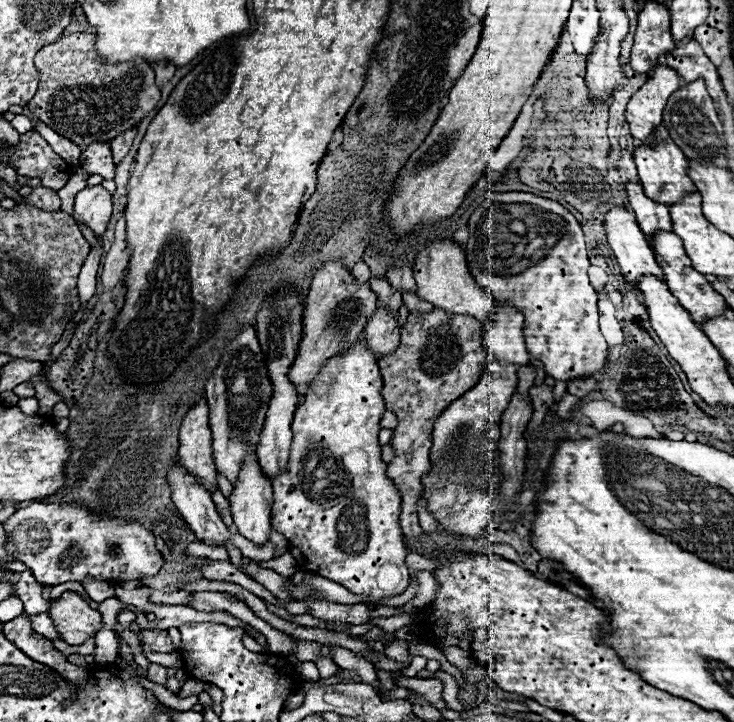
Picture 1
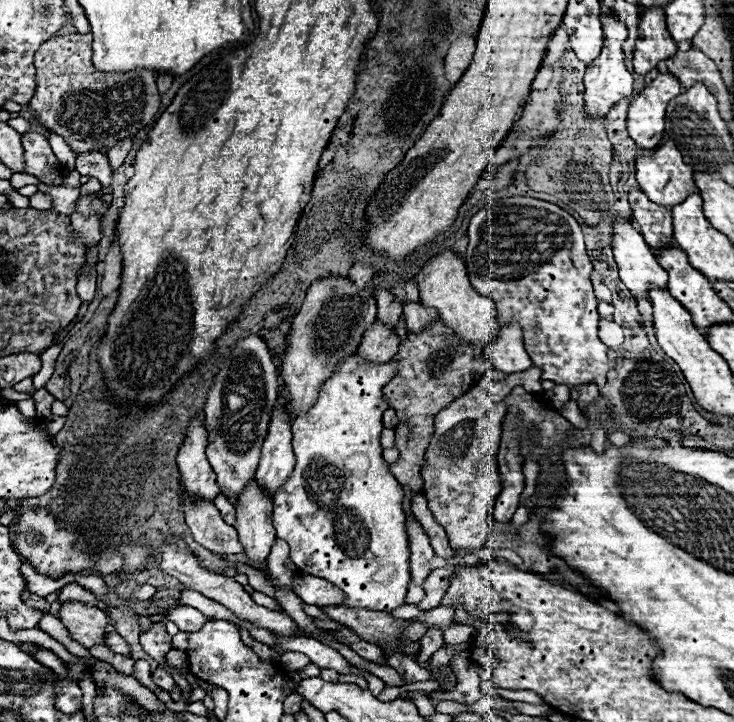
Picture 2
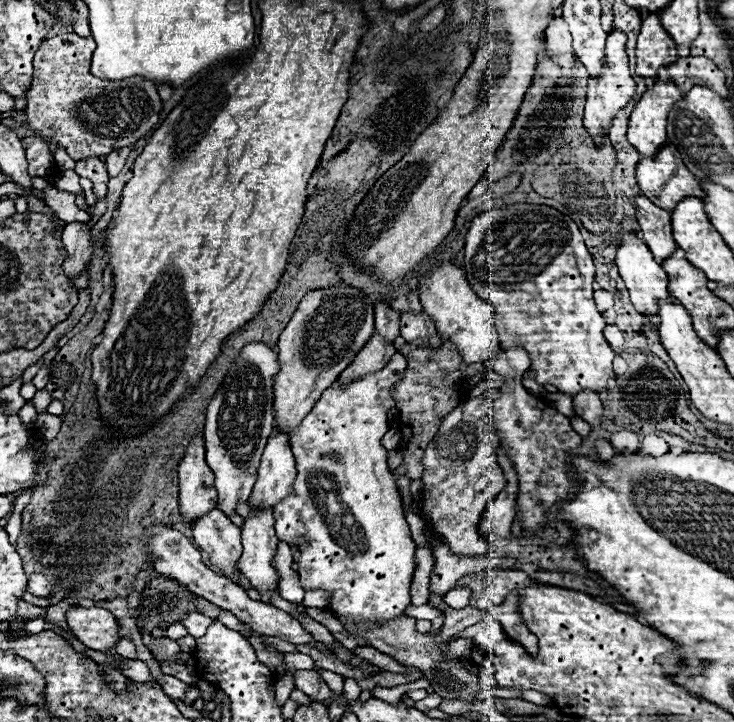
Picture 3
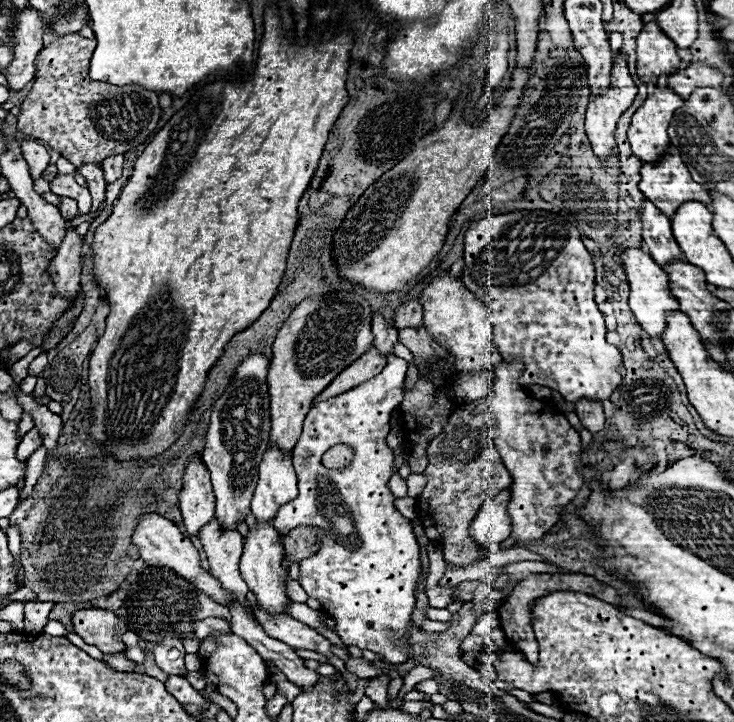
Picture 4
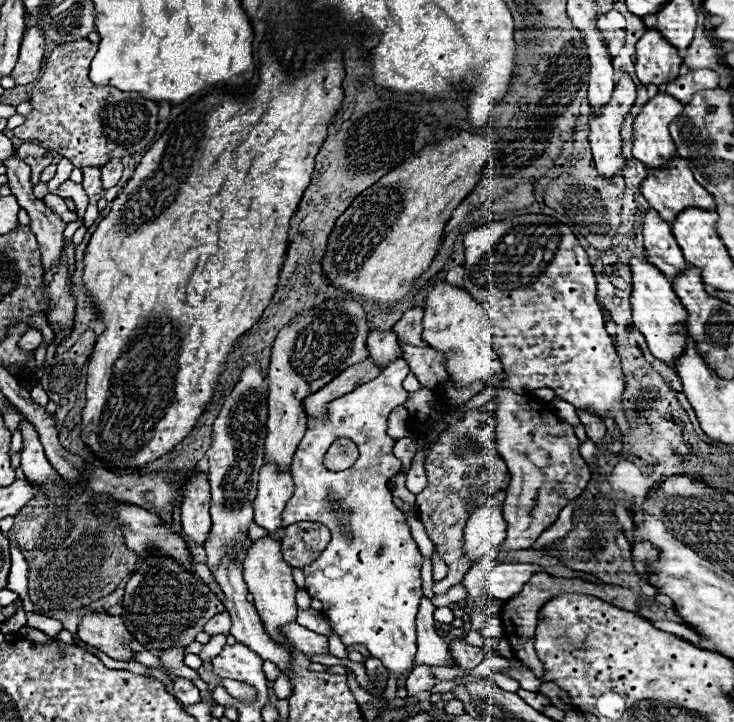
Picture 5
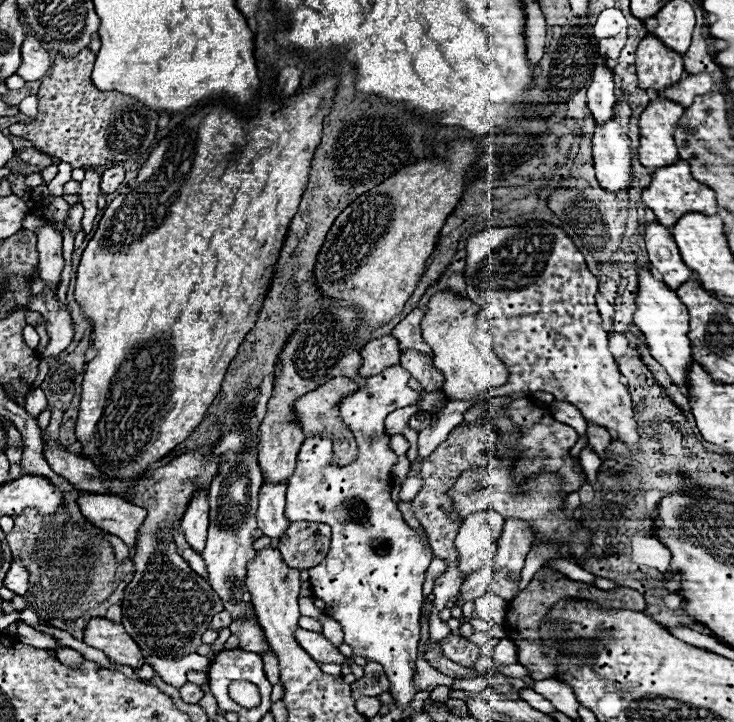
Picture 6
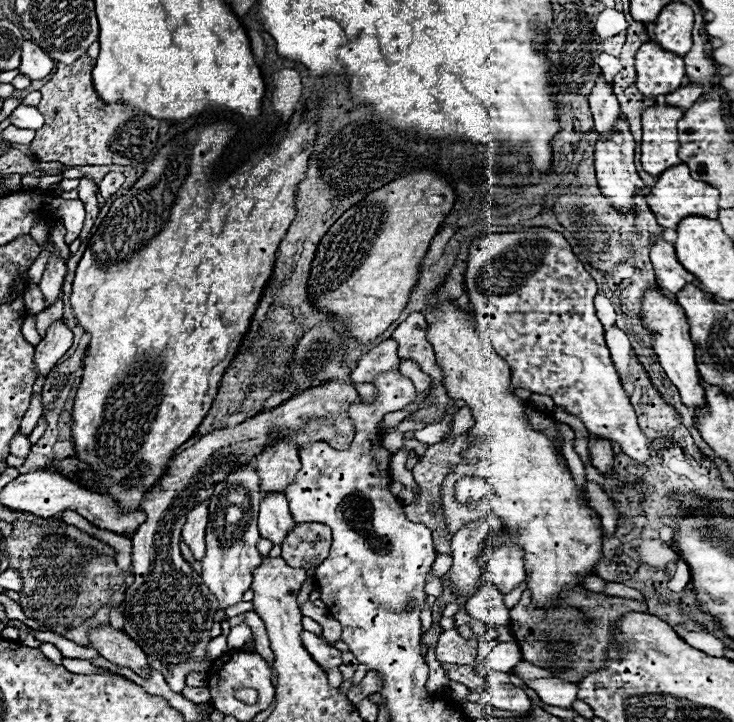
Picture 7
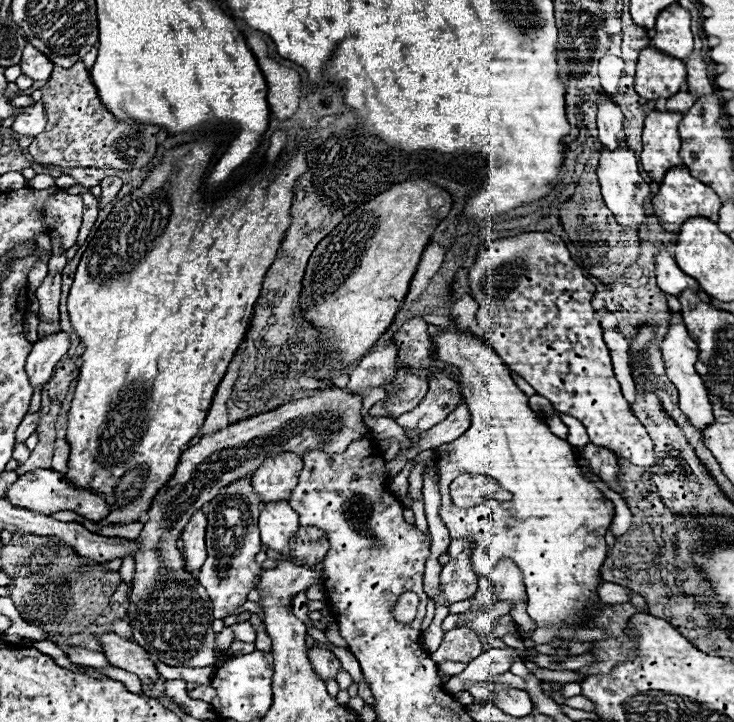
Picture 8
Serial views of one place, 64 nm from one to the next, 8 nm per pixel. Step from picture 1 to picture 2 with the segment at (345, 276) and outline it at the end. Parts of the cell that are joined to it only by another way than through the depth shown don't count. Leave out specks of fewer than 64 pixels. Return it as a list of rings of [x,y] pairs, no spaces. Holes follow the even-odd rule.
[[[326,276],[314,282],[300,312],[294,318],[292,332],[288,336],[288,350],[282,358],[282,378],[288,392],[288,412],[292,418],[304,414],[316,398],[318,386],[330,378],[336,362],[350,356],[362,342],[366,328],[376,320],[376,298],[366,290],[358,288],[346,276]]]

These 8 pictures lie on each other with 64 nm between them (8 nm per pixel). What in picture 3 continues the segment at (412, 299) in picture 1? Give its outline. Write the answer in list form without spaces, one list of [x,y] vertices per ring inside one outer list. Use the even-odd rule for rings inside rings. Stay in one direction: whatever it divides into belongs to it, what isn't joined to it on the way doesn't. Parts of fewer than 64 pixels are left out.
[[[404,312],[402,314],[402,326],[400,326],[400,334],[406,338],[406,342],[412,342],[414,338],[426,338],[432,344],[438,344],[438,336],[436,336],[436,326],[430,314],[420,312]]]

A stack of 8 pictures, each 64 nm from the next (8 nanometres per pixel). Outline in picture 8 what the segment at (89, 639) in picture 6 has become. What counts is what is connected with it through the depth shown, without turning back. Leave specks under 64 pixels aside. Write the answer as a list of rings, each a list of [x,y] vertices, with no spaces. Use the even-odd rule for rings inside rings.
[[[114,632],[102,634],[98,638],[100,648],[106,656],[106,660],[112,666],[118,666],[122,670],[134,672],[142,684],[154,684],[154,680],[158,678],[158,670],[154,666],[154,662],[150,660],[150,656],[146,654],[146,650],[142,650],[142,646],[138,646],[132,640],[126,640]]]

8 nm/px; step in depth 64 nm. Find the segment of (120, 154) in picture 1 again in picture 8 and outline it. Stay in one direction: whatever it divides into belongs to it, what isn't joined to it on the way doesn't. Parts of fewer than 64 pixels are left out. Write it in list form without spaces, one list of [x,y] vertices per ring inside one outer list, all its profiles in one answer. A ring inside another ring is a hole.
[[[108,176],[108,178],[104,178],[104,180],[100,182],[100,188],[102,188],[102,198],[100,198],[100,202],[102,202],[102,204],[108,204],[108,202],[118,194],[118,190],[122,188],[122,180],[120,180],[118,176]]]

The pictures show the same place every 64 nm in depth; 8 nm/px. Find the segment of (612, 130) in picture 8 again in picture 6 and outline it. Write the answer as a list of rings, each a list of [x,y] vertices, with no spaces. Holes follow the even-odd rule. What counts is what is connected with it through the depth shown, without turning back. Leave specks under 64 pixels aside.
[[[598,56],[594,78],[588,88],[588,108],[598,124],[606,122],[606,118],[612,114],[614,102],[616,102],[616,96],[614,96],[612,72],[606,66],[606,60],[602,56]]]

